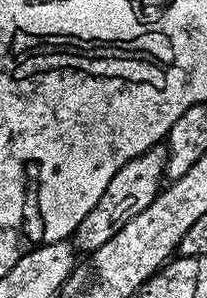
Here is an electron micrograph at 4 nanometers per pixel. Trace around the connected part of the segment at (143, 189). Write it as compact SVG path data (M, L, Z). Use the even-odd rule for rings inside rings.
M160 144L141 152L129 164L125 164L109 180L109 185L105 188L104 195L93 206L92 212L81 220L81 224L76 228L73 235L73 242L78 251L88 254L101 248L102 244L115 236L122 226L137 215L138 212L144 211L156 198L161 187L165 182L167 173L167 148L166 145Z

